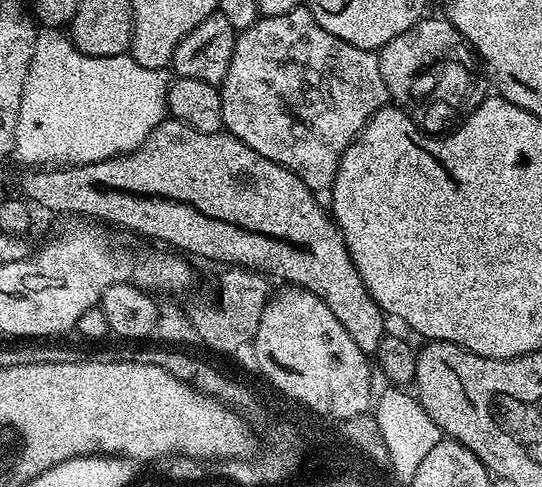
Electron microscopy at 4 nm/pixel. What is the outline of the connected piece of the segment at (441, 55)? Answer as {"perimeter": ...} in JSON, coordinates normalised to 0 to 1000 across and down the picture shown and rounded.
{"perimeter":[[[777,37],[697,103],[701,144],[718,199],[751,228],[775,269],[819,275],[893,207],[897,164],[863,80],[827,39],[790,39]]]}

